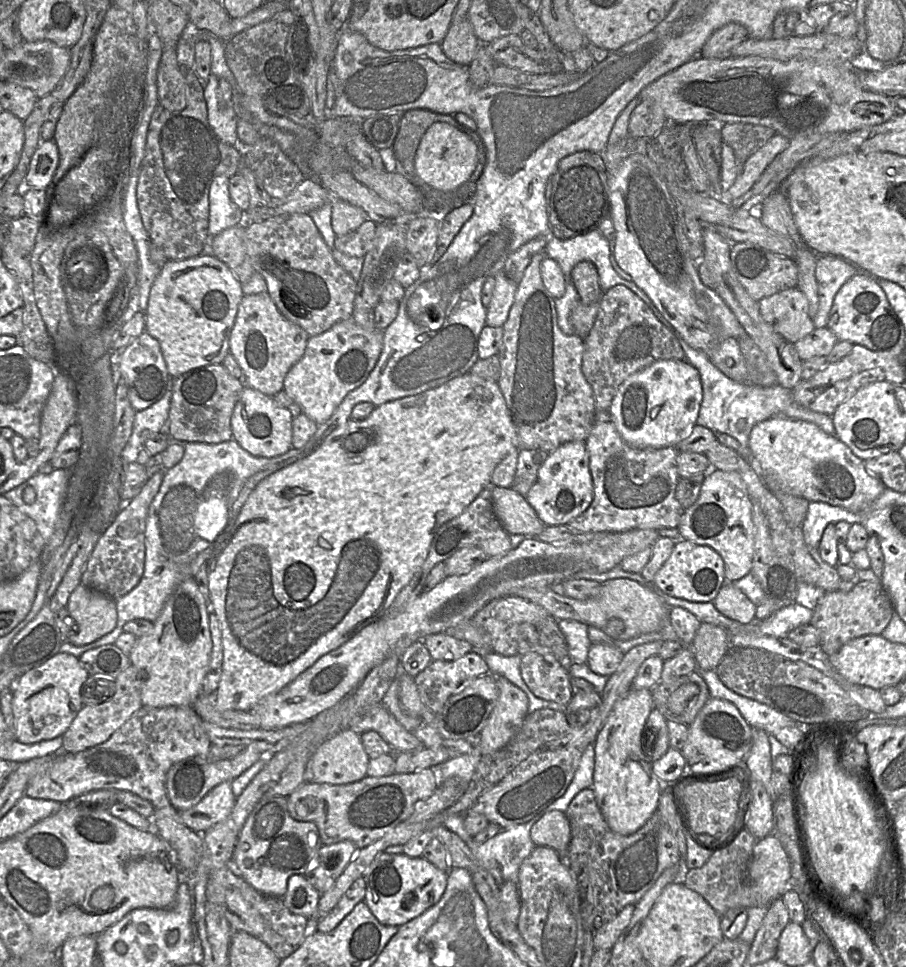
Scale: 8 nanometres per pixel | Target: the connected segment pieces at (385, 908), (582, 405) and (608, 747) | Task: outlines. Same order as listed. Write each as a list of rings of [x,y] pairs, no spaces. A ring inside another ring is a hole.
[[[380,853],[370,864],[363,875],[366,882],[364,902],[377,920],[386,926],[401,926],[418,917],[427,909],[435,905],[442,897],[447,886],[448,871],[443,871],[421,857],[409,857],[404,853]]]
[[[545,250],[536,253],[517,286],[508,318],[502,326],[502,342],[497,354],[500,361],[497,383],[515,429],[517,449],[550,453],[567,442],[585,442],[595,423],[596,408],[592,387],[582,372],[584,339],[577,334],[566,335],[558,326],[555,298],[543,285],[540,274],[540,266],[545,258]]]
[[[630,689],[615,703],[594,742],[592,789],[610,829],[624,836],[635,833],[651,818],[658,809],[661,792],[667,787],[653,773],[648,755],[651,750],[645,745],[645,724],[653,708],[650,689]]]

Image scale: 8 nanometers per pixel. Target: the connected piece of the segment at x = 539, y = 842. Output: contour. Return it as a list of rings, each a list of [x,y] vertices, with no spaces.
[[[545,813],[530,830],[531,840],[536,847],[549,847],[560,856],[567,853],[571,841],[571,828],[565,813]]]

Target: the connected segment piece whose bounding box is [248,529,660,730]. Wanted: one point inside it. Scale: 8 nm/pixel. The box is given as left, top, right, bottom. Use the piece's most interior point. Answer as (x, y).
(533, 563)

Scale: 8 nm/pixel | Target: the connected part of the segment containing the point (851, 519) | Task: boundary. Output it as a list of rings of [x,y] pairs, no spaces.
[[[811,501],[802,525],[804,540],[807,545],[818,549],[823,532],[828,524],[846,521],[852,525],[862,523],[862,519],[864,519],[864,515],[851,512],[840,506]]]

